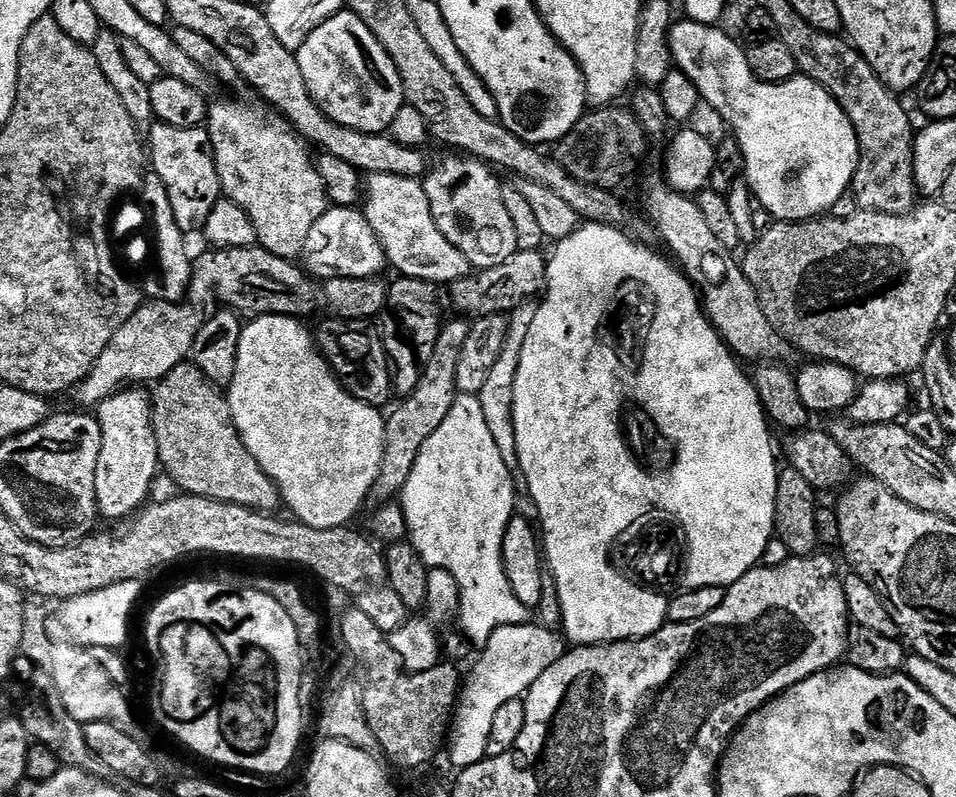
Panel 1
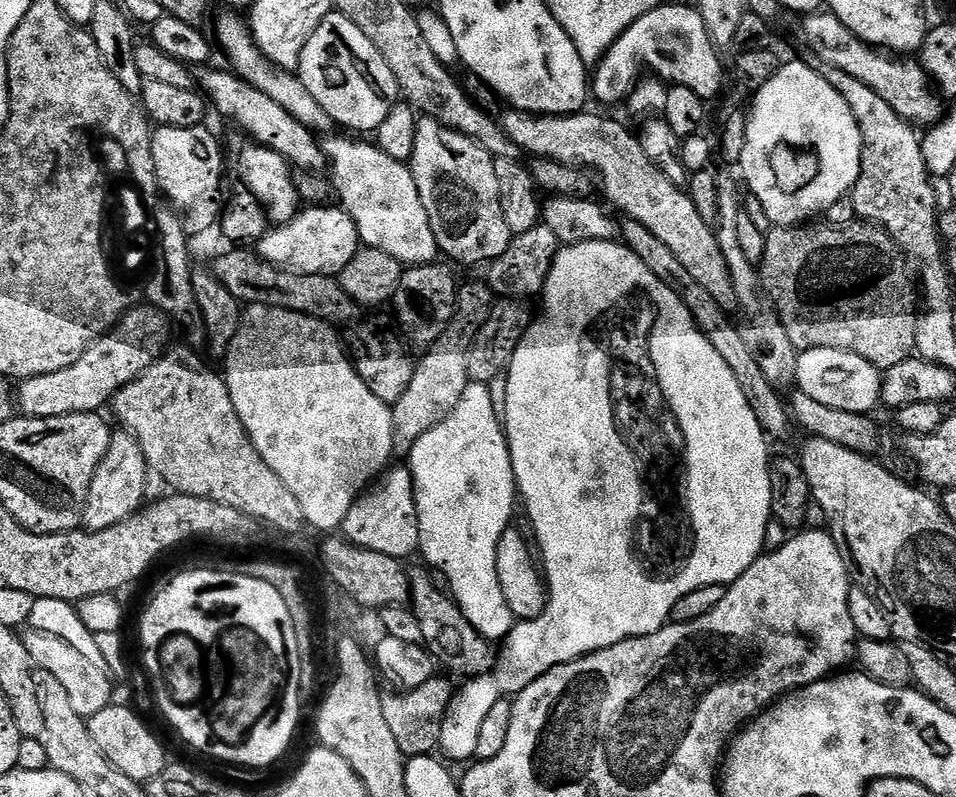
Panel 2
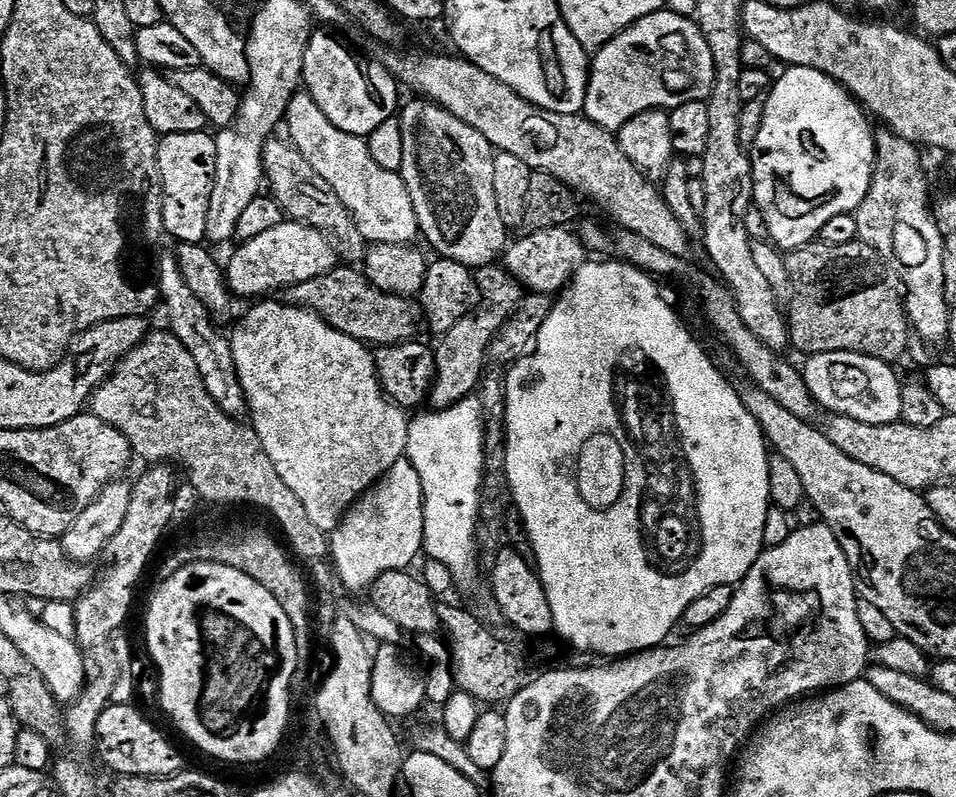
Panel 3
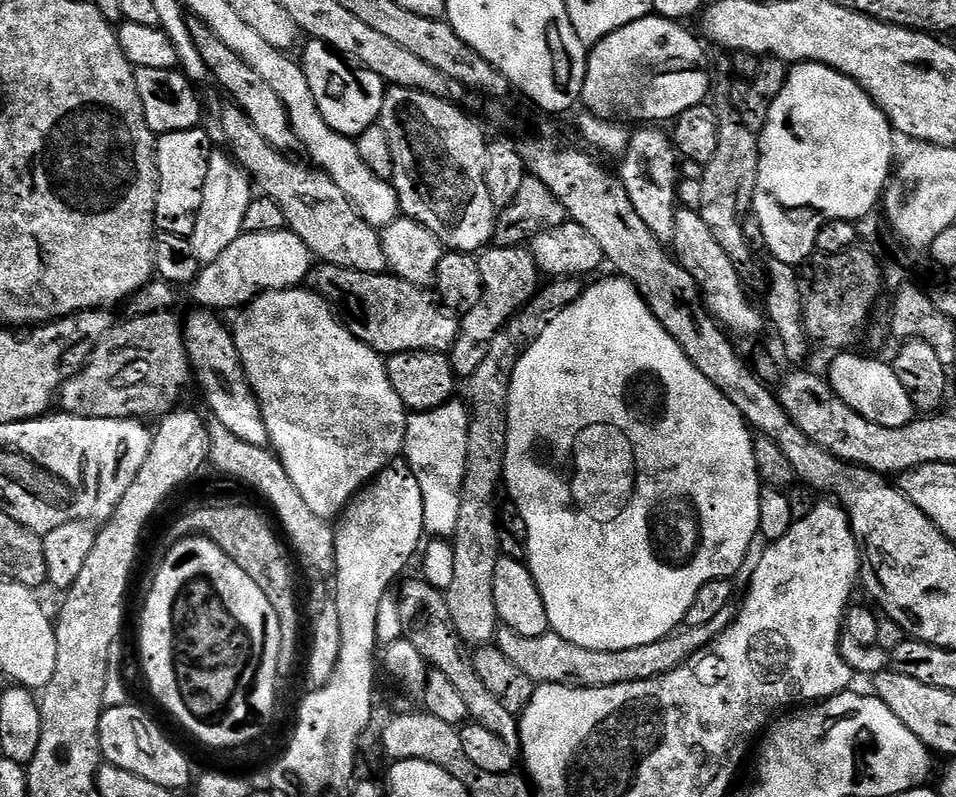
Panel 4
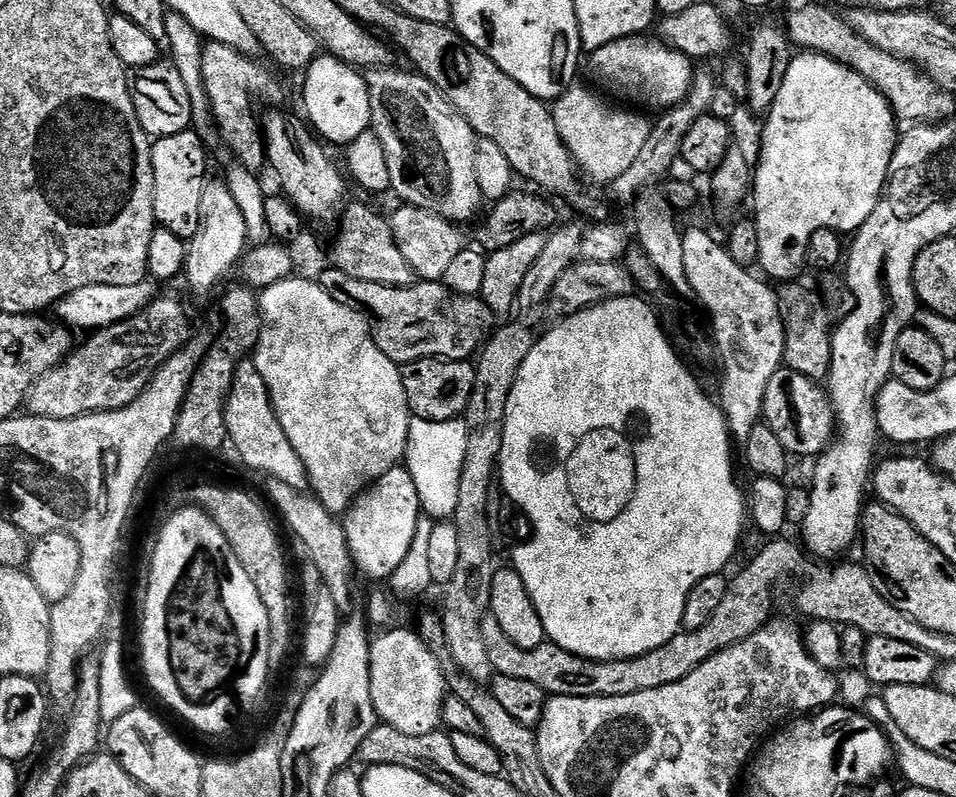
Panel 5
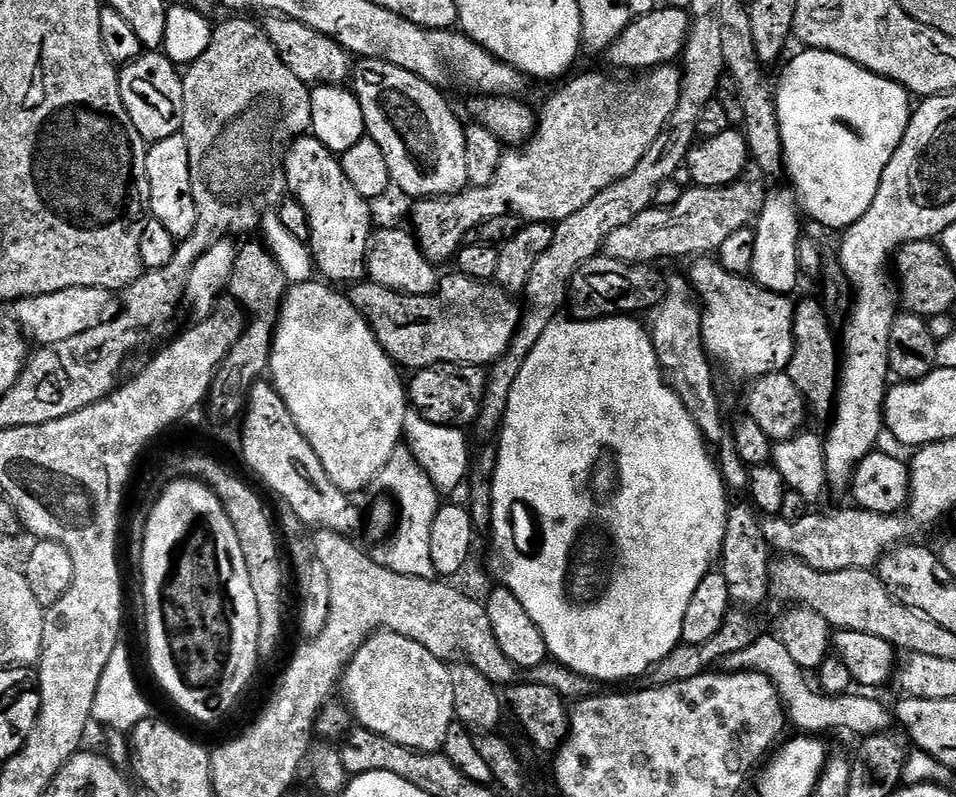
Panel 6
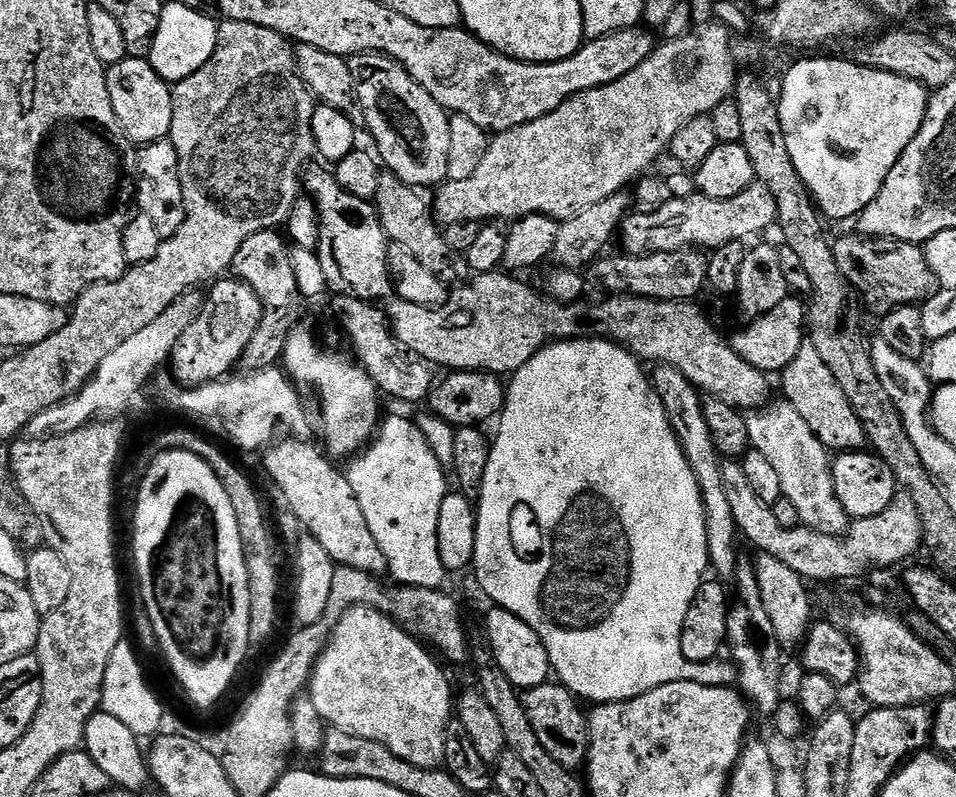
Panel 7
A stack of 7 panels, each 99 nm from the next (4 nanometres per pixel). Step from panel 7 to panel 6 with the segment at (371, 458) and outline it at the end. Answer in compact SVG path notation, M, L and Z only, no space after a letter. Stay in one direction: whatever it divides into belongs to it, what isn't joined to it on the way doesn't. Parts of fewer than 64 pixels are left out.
M404 446L397 448L390 462L386 462L386 466L380 471L378 484L389 492L385 493L394 501L399 516L394 535L390 540L392 545L388 548L387 567L393 568L398 574L433 579L436 571L434 562L430 558L430 526L434 526L434 514L440 509L442 503L438 490L432 485L420 463Z

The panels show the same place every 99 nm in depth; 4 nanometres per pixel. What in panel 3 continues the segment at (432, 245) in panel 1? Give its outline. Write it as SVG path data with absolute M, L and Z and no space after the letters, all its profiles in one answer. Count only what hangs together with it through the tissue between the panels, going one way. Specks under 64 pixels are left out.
M307 90L296 92L289 102L287 126L287 139L300 151L302 158L314 166L314 171L326 178L326 186L330 186L342 206L346 206L348 215L369 245L411 245L415 241L412 239L420 236L420 223L410 202L407 179L400 172L382 170L382 166L370 158L365 137L351 136L338 130L334 122L322 114L318 102L314 102Z

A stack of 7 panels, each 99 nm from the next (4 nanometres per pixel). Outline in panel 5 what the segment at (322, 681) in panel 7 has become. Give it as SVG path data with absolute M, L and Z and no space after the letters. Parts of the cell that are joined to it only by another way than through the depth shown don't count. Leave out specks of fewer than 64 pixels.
M408 628L384 630L372 640L370 650L370 698L377 717L383 723L402 730L402 734L430 734L441 727L440 715L446 699L444 670L440 660L422 642L419 631Z

